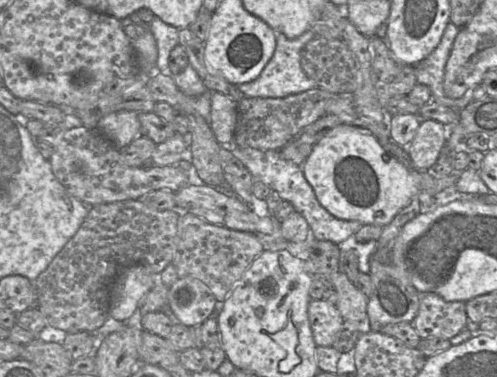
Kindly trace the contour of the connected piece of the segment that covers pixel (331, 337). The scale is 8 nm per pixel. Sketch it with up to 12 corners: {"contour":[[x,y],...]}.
{"contour":[[311,299],[316,345],[332,346],[344,323],[336,305]]}

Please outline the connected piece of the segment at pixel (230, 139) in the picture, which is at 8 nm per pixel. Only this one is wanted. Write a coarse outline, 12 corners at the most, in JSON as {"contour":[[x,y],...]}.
{"contour":[[212,92],[210,126],[220,145],[234,142],[238,102]]}

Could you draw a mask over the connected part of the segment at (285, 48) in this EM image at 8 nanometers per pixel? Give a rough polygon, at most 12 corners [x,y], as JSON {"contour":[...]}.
{"contour":[[276,32],[274,54],[251,82],[247,98],[285,98],[316,88],[302,70],[302,49],[317,35]]}

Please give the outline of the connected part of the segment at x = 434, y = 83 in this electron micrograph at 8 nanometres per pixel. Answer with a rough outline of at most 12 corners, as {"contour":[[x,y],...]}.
{"contour":[[450,21],[434,50],[413,65],[432,100],[457,111],[473,101],[443,90],[445,66],[460,29]]}

